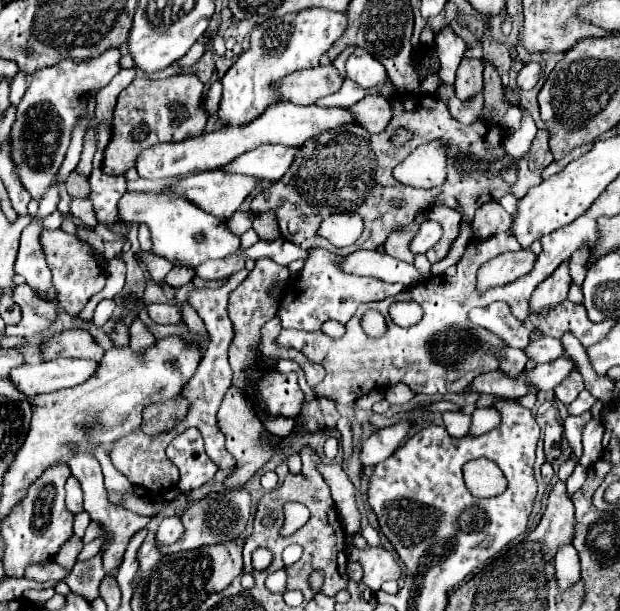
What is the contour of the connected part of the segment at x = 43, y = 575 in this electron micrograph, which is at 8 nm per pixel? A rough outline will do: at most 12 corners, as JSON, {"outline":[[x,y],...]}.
{"outline":[[55,560],[29,564],[25,576],[37,582],[63,580],[69,570]]}

